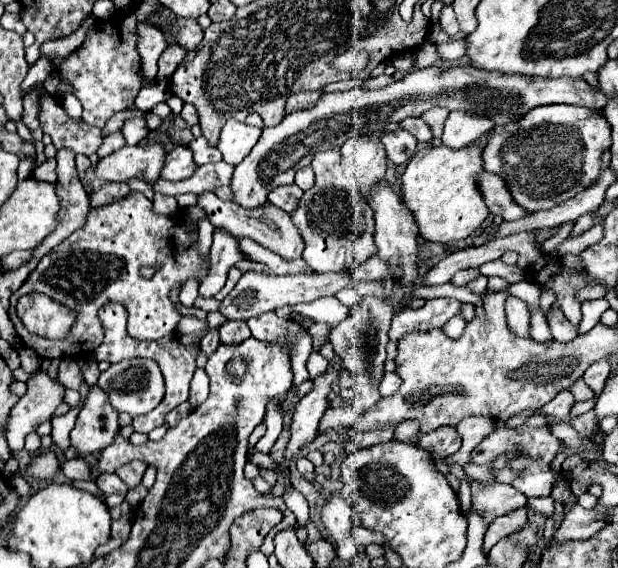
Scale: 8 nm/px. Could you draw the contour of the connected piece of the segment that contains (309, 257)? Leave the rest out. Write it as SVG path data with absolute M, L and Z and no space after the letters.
M327 149L313 157L311 167L315 171L315 187L305 191L297 211L291 215L293 223L301 229L301 235L307 241L303 251L305 263L315 271L341 271L351 269L353 263L363 263L377 253L373 243L373 209L365 203L361 193L349 191L347 185L331 185L331 171L325 169L325 163L341 165L341 149Z

